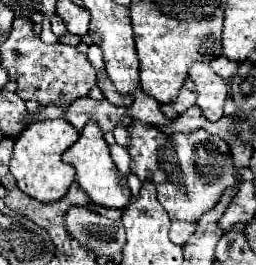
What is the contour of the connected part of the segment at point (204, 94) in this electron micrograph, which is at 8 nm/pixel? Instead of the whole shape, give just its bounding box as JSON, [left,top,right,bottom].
[188,63,228,121]

